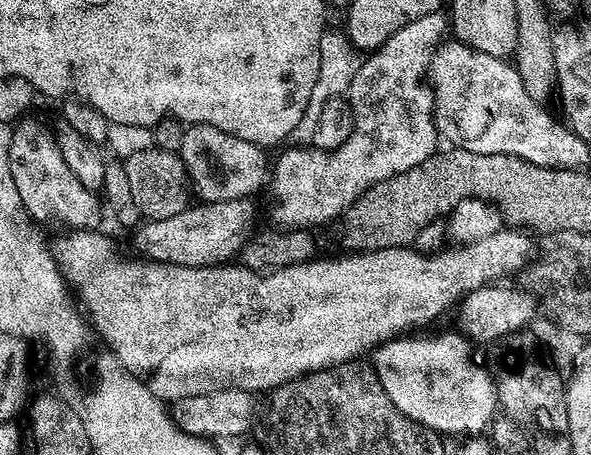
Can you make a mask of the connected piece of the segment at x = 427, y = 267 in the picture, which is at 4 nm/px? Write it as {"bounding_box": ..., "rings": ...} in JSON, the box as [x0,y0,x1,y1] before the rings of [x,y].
{"bounding_box":[52,227,534,403],"rings":[[[504,227],[496,235],[488,235],[488,239],[480,239],[476,243],[468,243],[467,245],[458,245],[457,247],[450,247],[454,249],[442,249],[439,248],[437,251],[439,253],[434,253],[431,257],[425,257],[422,252],[414,247],[403,247],[403,248],[393,248],[393,249],[380,249],[372,250],[370,252],[351,252],[349,255],[344,255],[346,257],[330,257],[327,261],[316,261],[316,259],[309,259],[307,261],[301,261],[295,265],[288,265],[282,268],[275,268],[273,271],[267,272],[254,272],[250,269],[245,269],[242,265],[238,263],[227,263],[224,265],[205,265],[204,267],[184,267],[183,265],[168,265],[166,263],[160,263],[159,261],[148,261],[145,259],[137,259],[138,261],[110,261],[114,257],[114,245],[105,237],[102,233],[94,233],[98,231],[66,231],[63,232],[63,237],[59,239],[55,245],[52,245],[52,254],[54,260],[57,261],[57,266],[61,270],[61,275],[69,284],[75,285],[78,288],[78,293],[82,296],[82,303],[80,302],[81,308],[84,310],[85,316],[88,318],[89,324],[92,326],[96,332],[102,336],[102,341],[111,349],[109,351],[112,357],[119,361],[123,369],[132,377],[138,378],[139,381],[145,385],[146,390],[150,392],[153,397],[157,397],[159,401],[163,403],[177,403],[182,400],[186,400],[192,396],[202,396],[205,393],[220,391],[221,389],[243,389],[252,394],[261,394],[261,389],[266,389],[265,391],[273,391],[278,388],[279,385],[288,383],[289,381],[295,381],[297,377],[303,377],[306,373],[315,373],[318,369],[331,369],[334,365],[342,365],[346,361],[352,361],[361,358],[363,355],[369,354],[371,351],[378,348],[379,345],[383,345],[386,341],[392,341],[395,337],[400,337],[409,334],[417,325],[426,325],[429,321],[434,321],[446,308],[457,306],[458,302],[462,300],[466,294],[476,291],[477,289],[484,289],[487,285],[491,283],[501,282],[503,279],[501,277],[506,277],[509,273],[514,273],[517,269],[525,270],[527,268],[528,262],[531,260],[530,252],[533,251],[534,245],[530,242],[531,234],[529,232],[523,231],[521,228],[511,228]]]}

